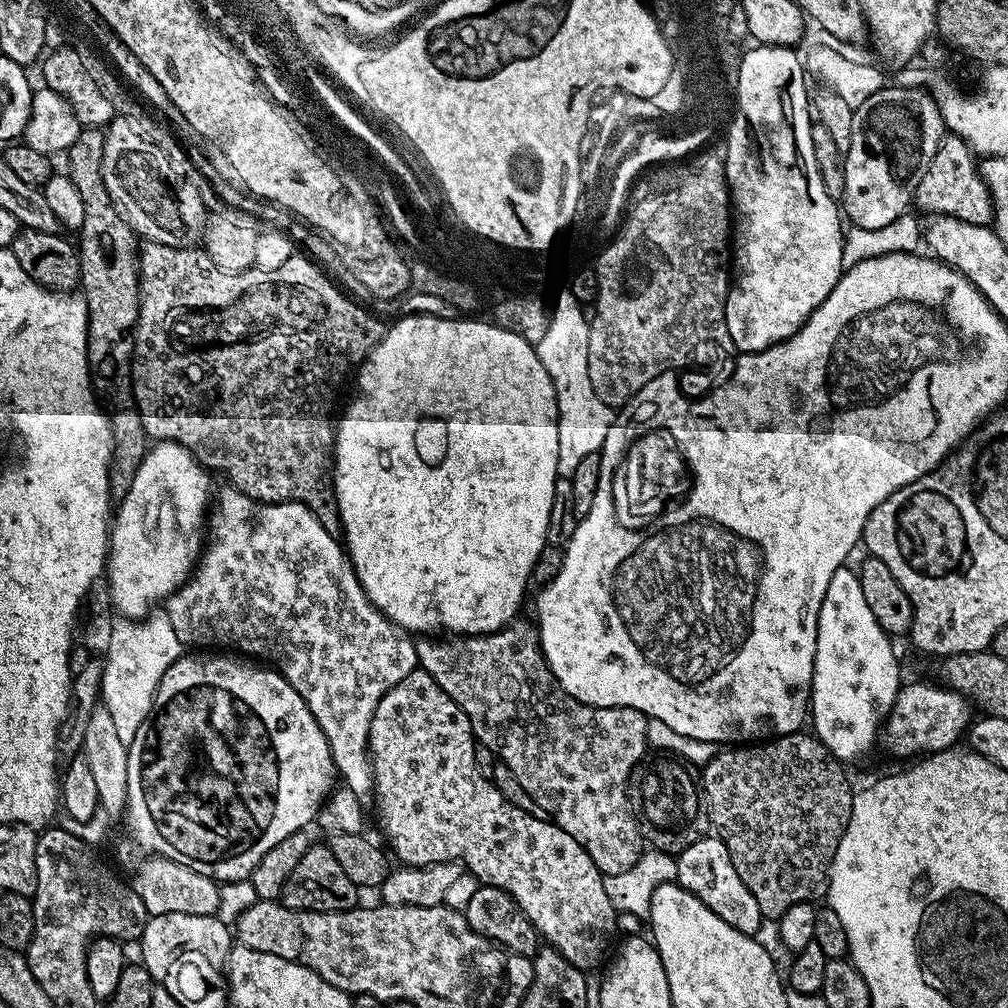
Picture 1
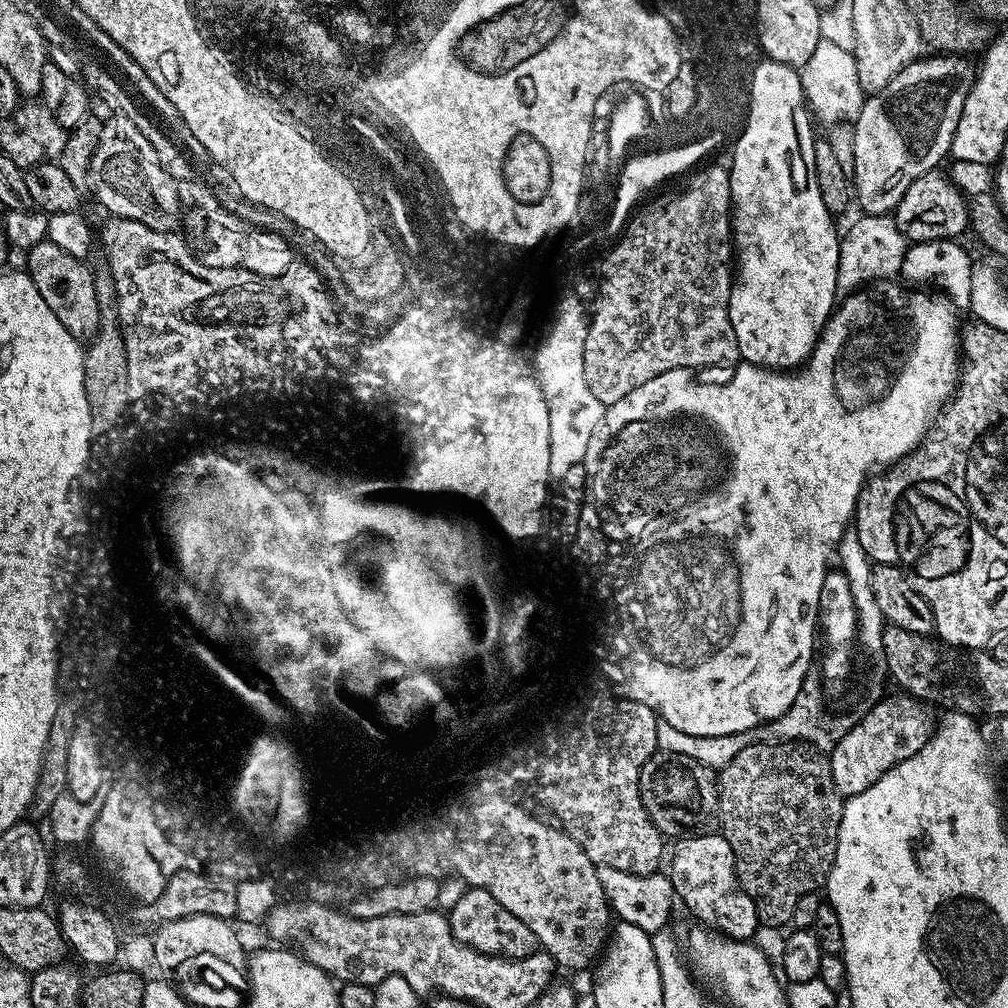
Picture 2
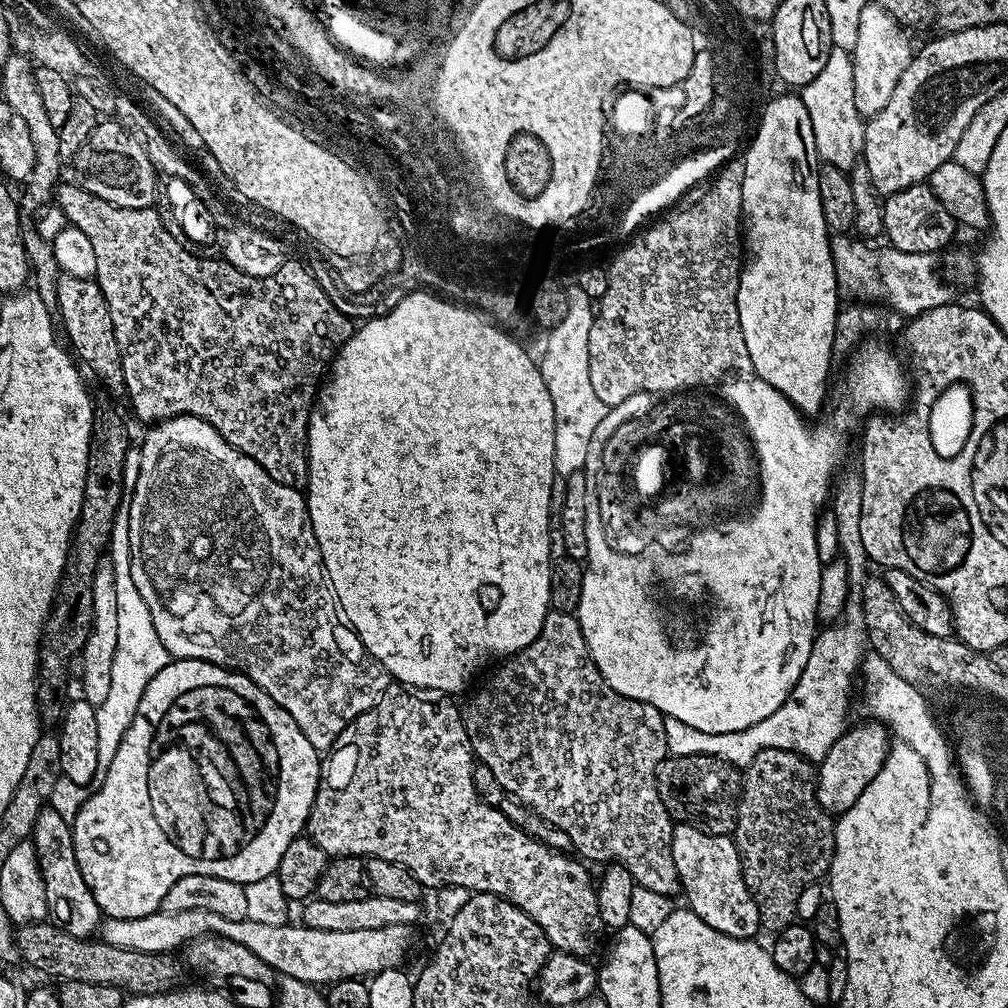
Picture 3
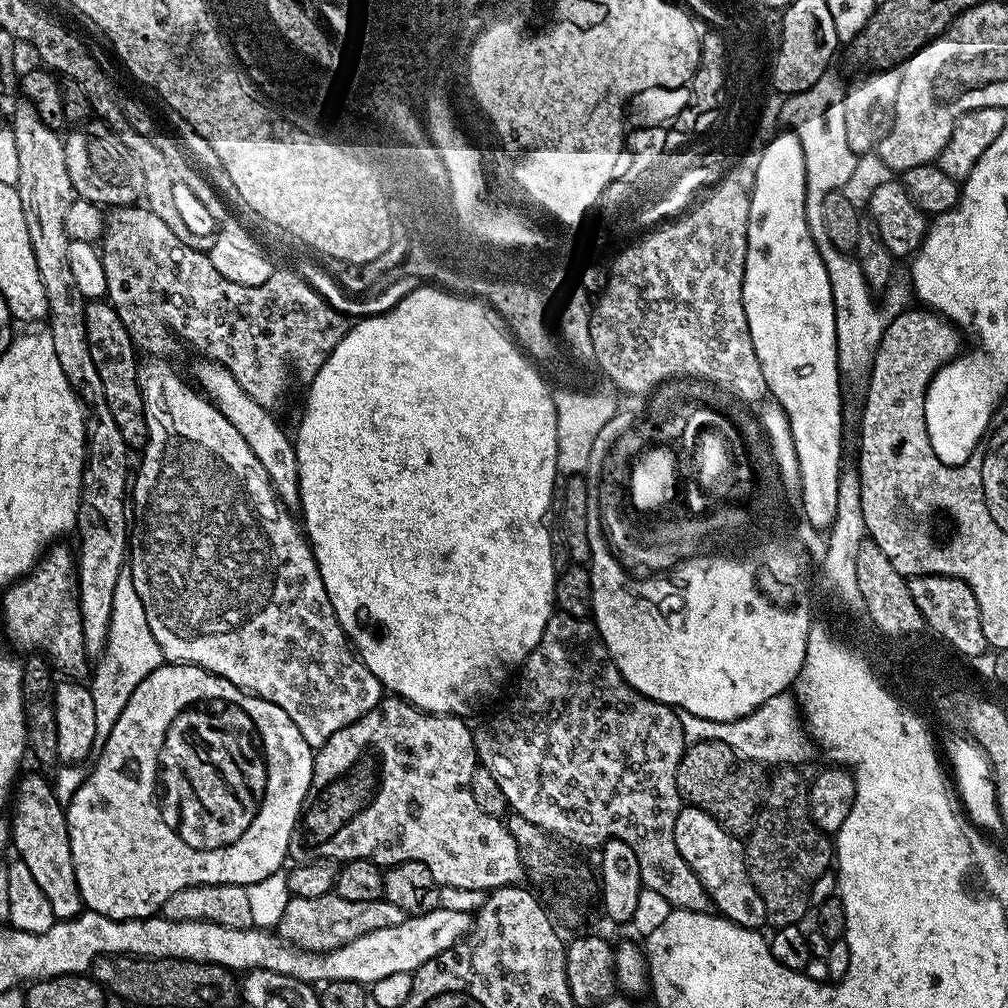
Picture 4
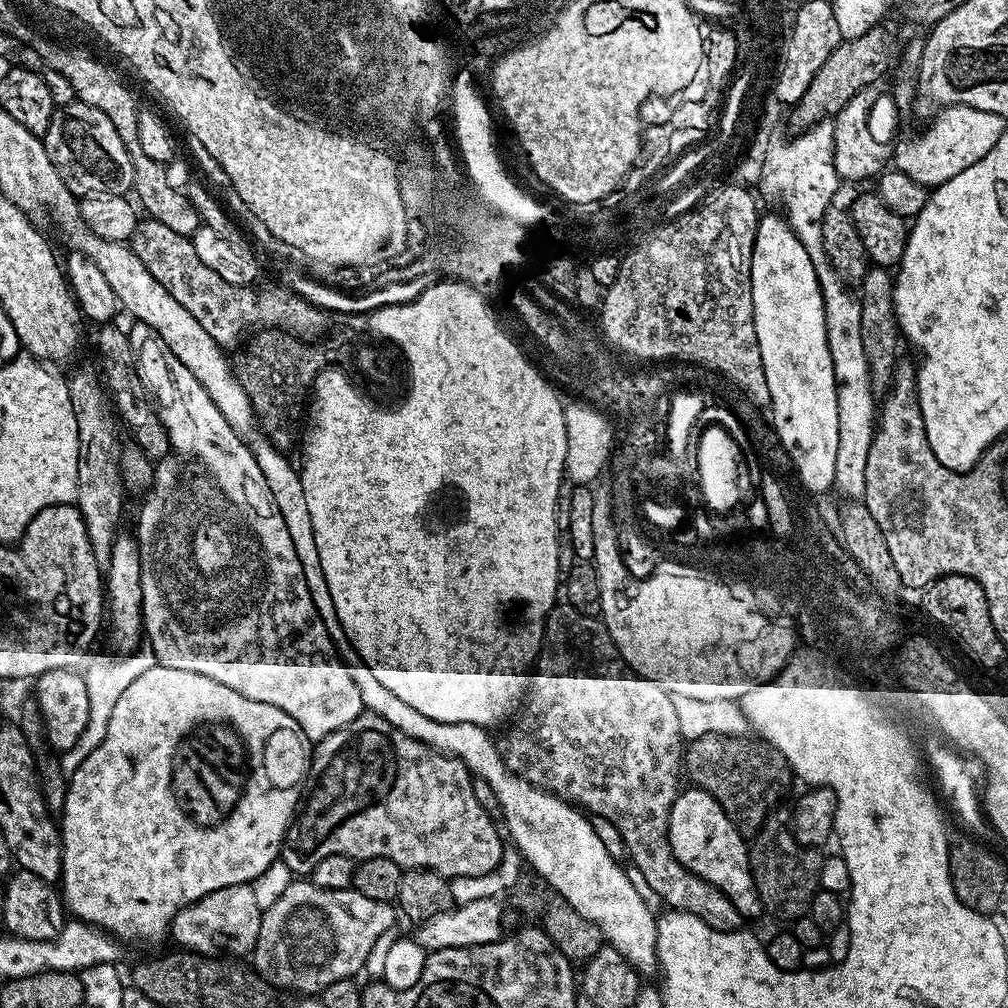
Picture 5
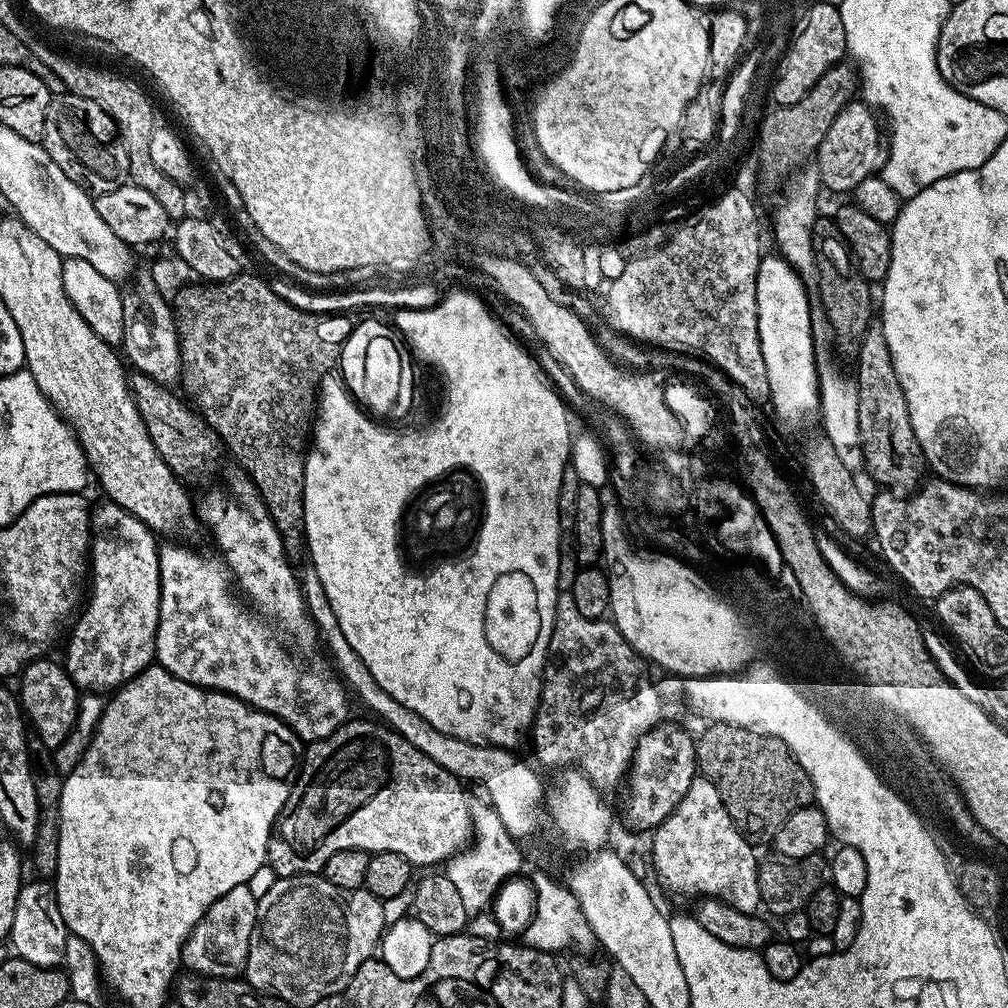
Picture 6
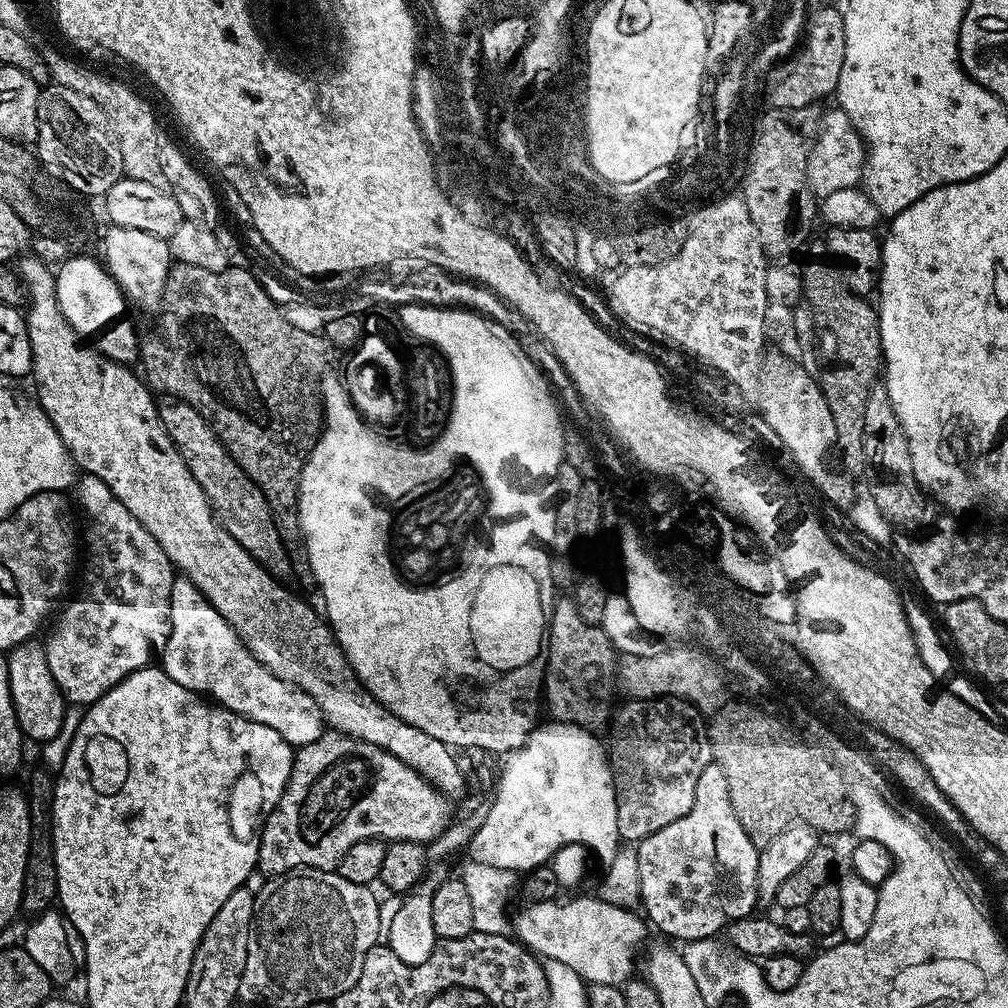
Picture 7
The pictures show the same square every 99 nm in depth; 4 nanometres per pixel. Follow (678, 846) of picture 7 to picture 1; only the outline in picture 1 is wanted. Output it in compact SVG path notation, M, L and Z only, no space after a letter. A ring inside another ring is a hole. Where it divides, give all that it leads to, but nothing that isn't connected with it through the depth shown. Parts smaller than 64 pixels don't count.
M705 834L698 842L679 852L676 856L675 883L697 896L705 906L714 910L714 914L718 914L718 918L722 918L722 922L734 926L734 930L747 936L759 933L762 917L758 902L754 902L754 894L750 894L742 878L738 878L738 870L734 870L734 862L730 862L730 850L726 850L726 846L715 835Z

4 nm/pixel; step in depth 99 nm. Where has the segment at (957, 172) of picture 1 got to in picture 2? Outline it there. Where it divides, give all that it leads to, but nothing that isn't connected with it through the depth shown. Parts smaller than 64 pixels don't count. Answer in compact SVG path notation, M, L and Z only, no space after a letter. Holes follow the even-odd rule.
M933 170L914 178L910 190L902 194L894 217L908 242L921 244L935 240L956 240L969 231L969 202L943 171Z

